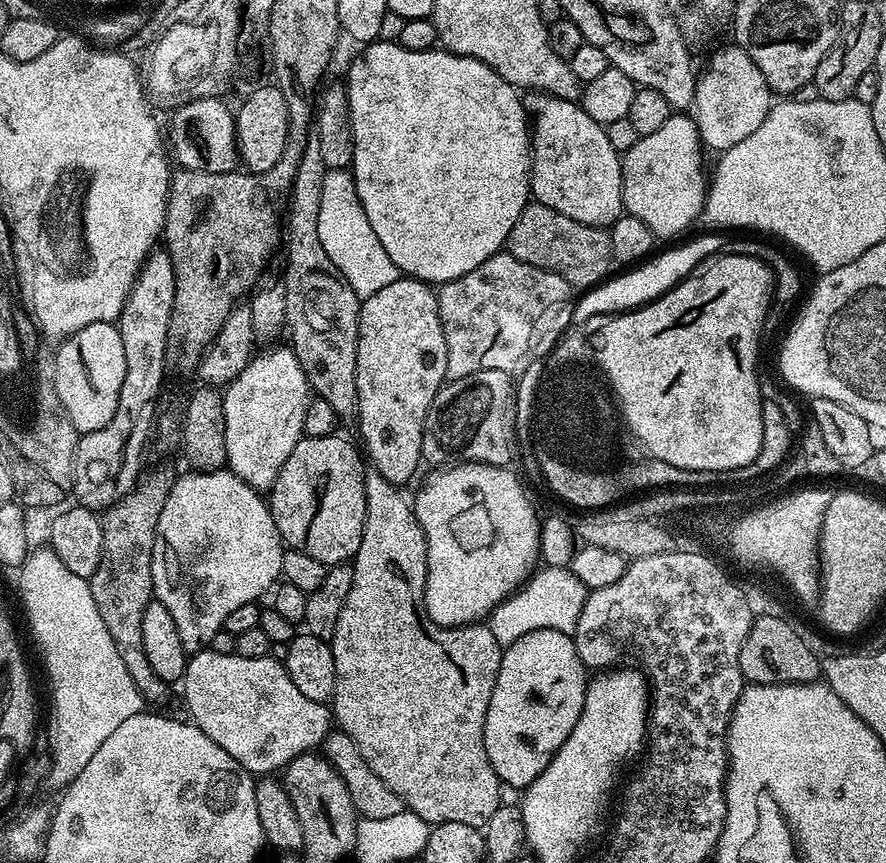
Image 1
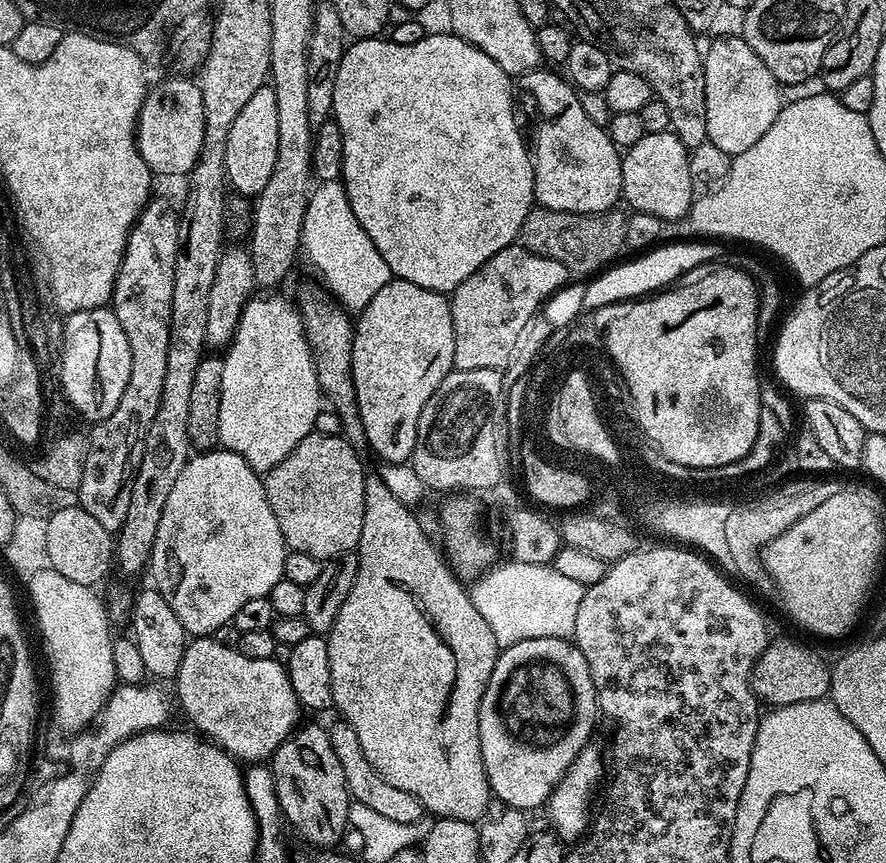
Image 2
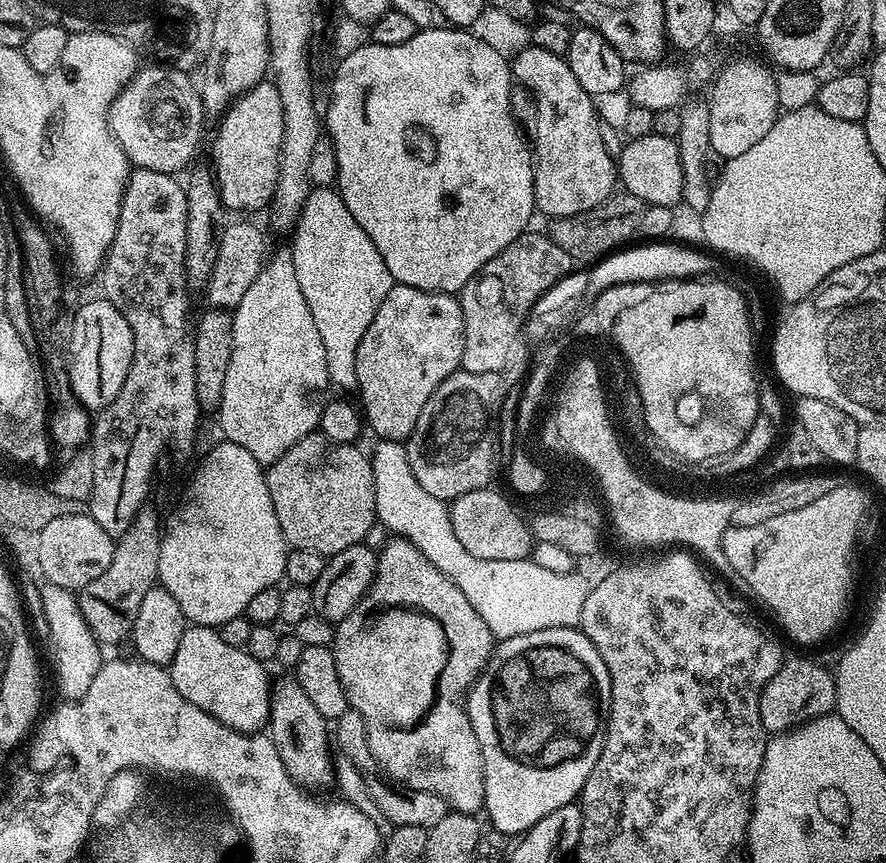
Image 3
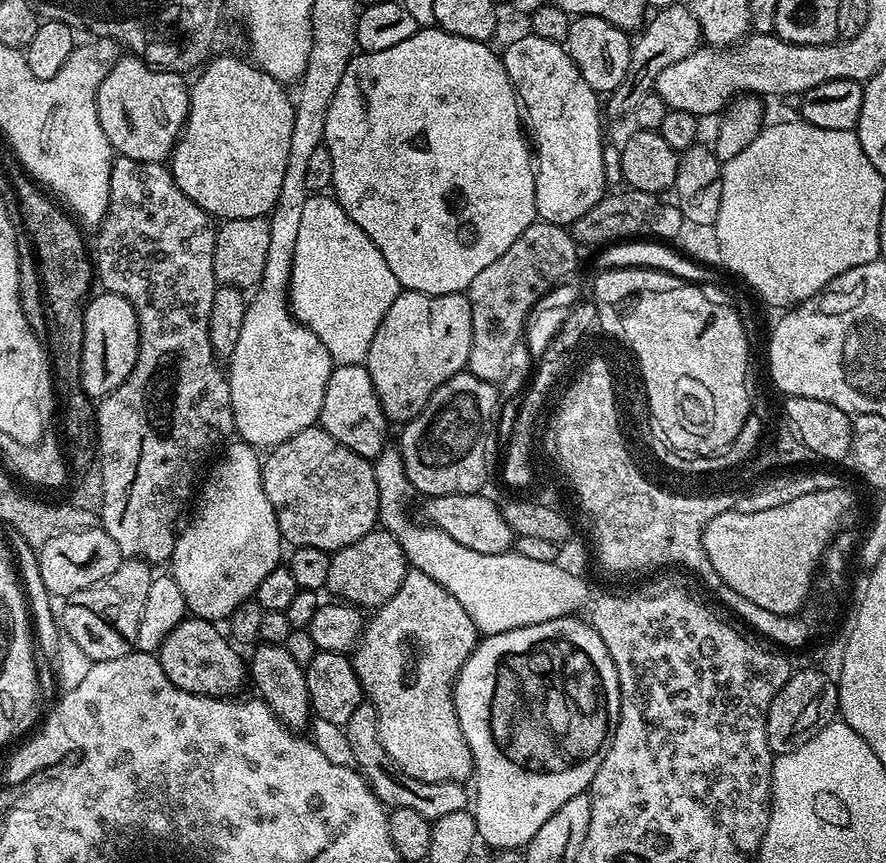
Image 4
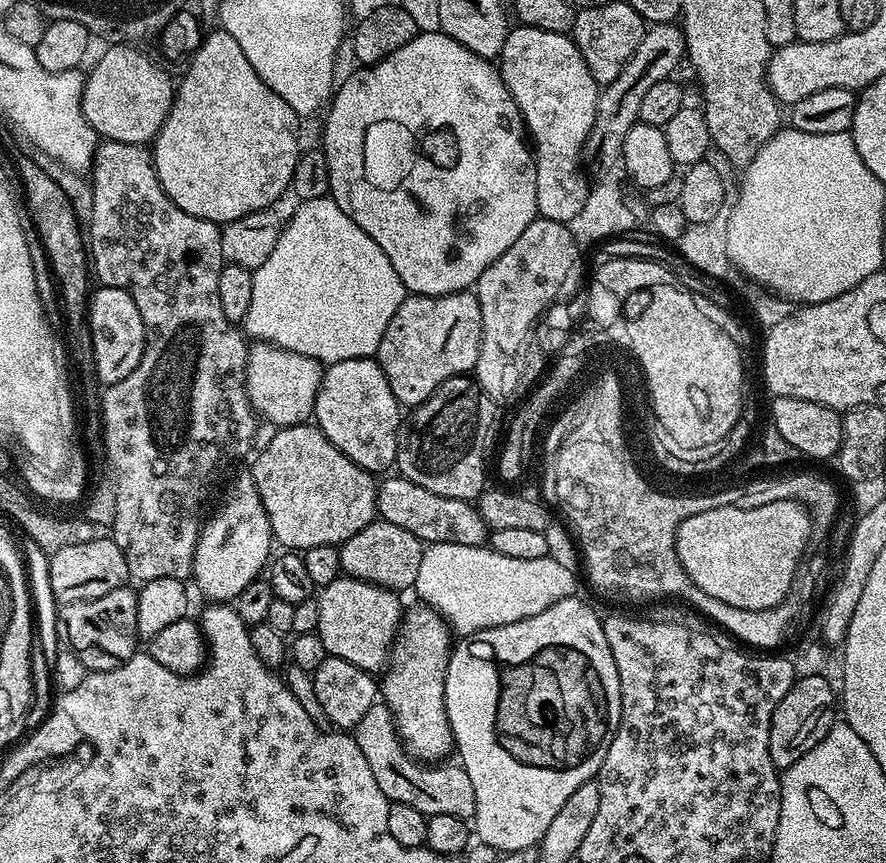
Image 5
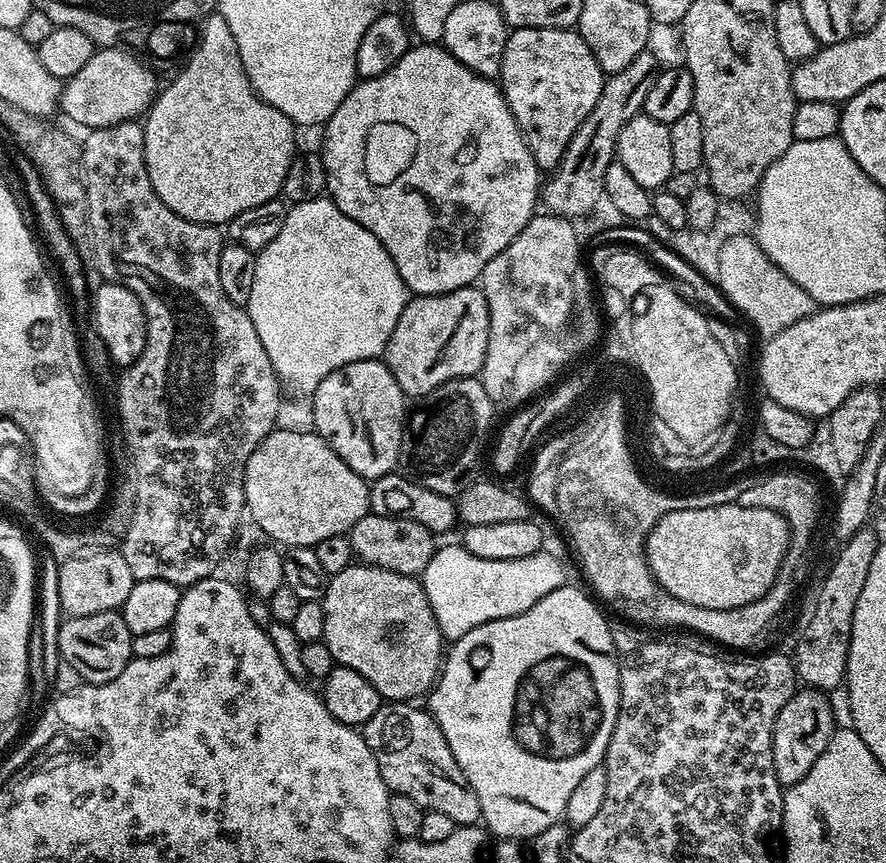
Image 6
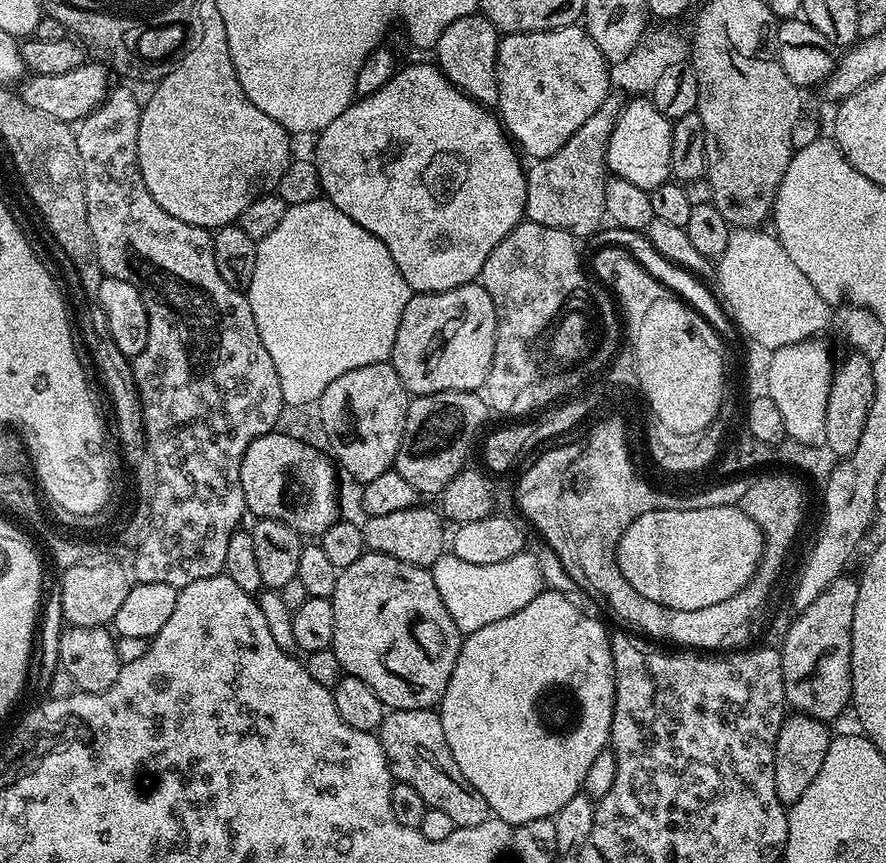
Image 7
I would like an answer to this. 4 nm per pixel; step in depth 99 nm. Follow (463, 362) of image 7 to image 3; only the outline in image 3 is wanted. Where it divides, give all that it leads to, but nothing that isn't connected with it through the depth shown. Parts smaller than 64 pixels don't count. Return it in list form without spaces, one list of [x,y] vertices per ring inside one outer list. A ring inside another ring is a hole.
[[[393,283],[390,294],[386,294],[382,306],[378,306],[378,314],[374,314],[374,322],[370,322],[366,334],[362,334],[362,342],[358,342],[356,388],[367,427],[369,424],[381,440],[407,441],[418,422],[418,414],[422,414],[422,406],[430,402],[430,394],[460,368],[463,345],[464,319],[455,295],[423,292],[414,286]]]

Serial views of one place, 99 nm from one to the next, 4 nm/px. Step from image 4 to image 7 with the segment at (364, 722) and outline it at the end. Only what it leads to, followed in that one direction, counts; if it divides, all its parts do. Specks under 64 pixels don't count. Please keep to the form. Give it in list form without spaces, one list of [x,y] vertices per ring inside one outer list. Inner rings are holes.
[[[427,708],[389,711],[379,726],[378,739],[393,781],[414,786],[430,808],[443,810],[448,817],[454,818],[457,828],[473,828],[489,819],[486,798],[470,786],[466,774],[458,770],[458,762],[454,762],[454,754],[450,754],[439,711]]]

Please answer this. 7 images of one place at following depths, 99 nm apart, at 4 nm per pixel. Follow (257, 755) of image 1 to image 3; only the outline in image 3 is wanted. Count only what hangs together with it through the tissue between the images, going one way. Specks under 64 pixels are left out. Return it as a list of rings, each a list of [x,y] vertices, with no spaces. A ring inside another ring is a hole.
[[[199,626],[185,627],[182,642],[170,665],[175,689],[224,725],[239,732],[257,733],[269,721],[271,679],[261,661],[243,648],[226,646],[219,631]]]

